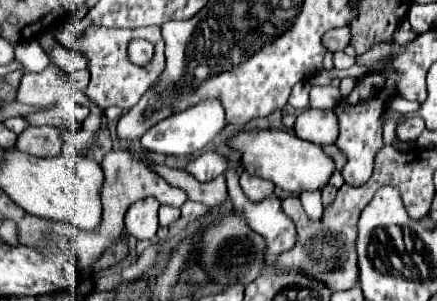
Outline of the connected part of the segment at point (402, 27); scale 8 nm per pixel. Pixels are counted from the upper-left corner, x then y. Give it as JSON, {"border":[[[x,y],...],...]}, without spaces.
{"border":[[[408,19],[400,21],[400,25],[398,25],[396,31],[394,31],[394,41],[396,41],[398,45],[402,45],[402,43],[412,41],[412,39],[414,39],[414,33],[410,31],[410,23],[408,23]]]}

